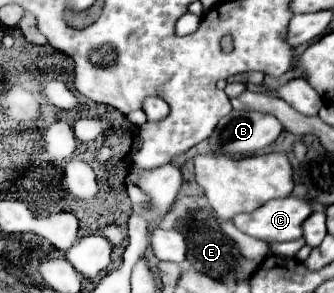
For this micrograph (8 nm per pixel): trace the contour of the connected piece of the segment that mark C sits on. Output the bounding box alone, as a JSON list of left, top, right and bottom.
[234,197,312,241]

